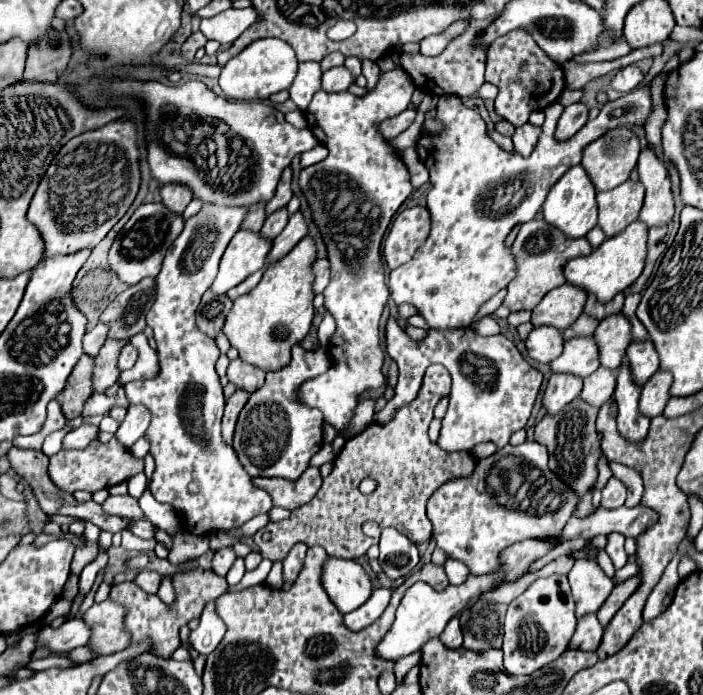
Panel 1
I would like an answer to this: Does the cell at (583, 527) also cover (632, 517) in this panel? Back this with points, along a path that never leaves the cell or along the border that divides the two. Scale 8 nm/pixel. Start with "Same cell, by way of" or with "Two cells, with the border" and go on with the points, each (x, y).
Same cell, by way of (607, 517)

